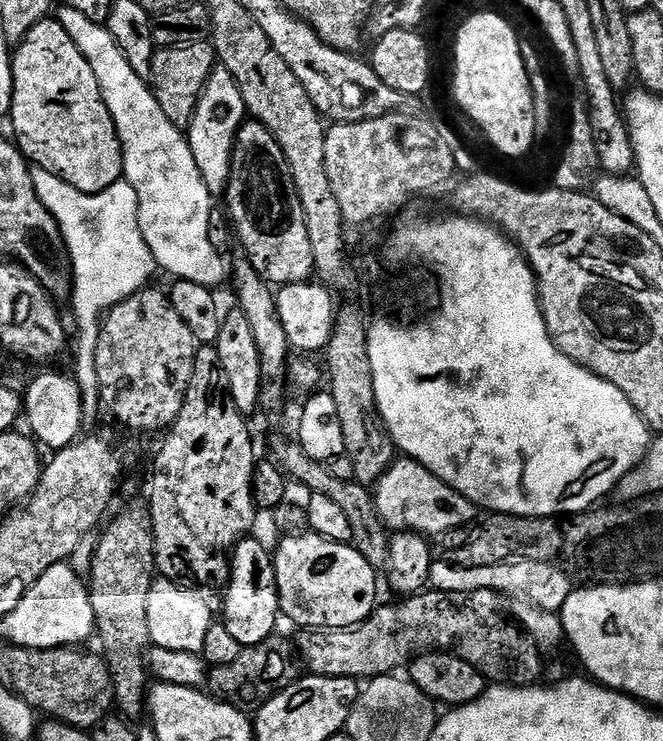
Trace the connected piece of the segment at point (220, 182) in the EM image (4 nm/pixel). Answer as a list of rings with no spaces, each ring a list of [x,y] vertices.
[[[217,66],[204,87],[203,98],[196,113],[192,115],[192,123],[186,128],[188,145],[194,154],[194,160],[198,162],[206,186],[213,194],[227,193],[233,173],[236,139],[248,115],[248,106],[240,84],[232,77],[228,68]]]

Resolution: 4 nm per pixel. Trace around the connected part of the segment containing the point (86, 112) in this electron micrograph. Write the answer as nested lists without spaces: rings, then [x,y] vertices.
[[[45,18],[32,27],[19,48],[20,53],[14,56],[14,103],[10,121],[24,139],[24,155],[33,165],[61,176],[80,192],[104,192],[114,186],[124,176],[124,144],[120,141],[120,129],[104,101],[98,74],[74,38],[61,26],[59,19]]]

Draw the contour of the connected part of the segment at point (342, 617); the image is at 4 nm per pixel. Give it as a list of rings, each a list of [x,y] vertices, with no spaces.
[[[307,534],[302,536],[285,535],[282,542],[277,548],[274,548],[274,559],[276,561],[276,581],[278,582],[278,594],[280,595],[280,611],[285,617],[288,616],[297,625],[297,629],[305,628],[349,628],[358,622],[362,622],[370,613],[376,611],[378,601],[376,601],[376,576],[377,569],[370,566],[370,562],[366,562],[366,558],[352,544],[339,544],[333,540],[327,540],[324,536],[315,534]]]

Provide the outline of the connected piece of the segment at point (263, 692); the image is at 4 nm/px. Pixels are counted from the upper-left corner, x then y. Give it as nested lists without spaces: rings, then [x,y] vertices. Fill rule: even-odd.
[[[281,634],[267,636],[260,644],[244,646],[240,655],[229,665],[213,667],[210,672],[211,695],[227,700],[245,710],[259,709],[271,696],[288,688],[301,675],[296,645]]]

